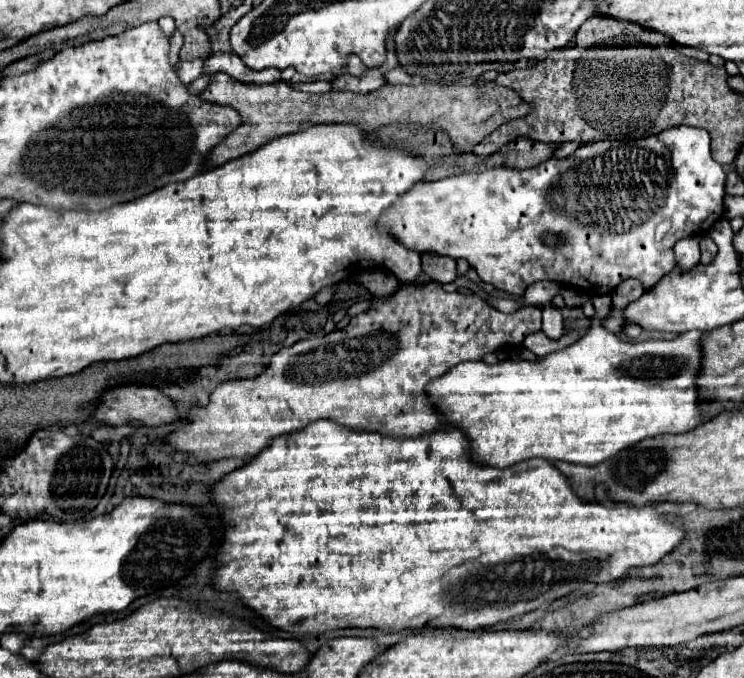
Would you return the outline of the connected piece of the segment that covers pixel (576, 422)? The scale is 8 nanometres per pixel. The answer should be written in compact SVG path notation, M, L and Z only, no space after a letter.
M592 319L592 327L590 331L578 339L576 343L572 343L570 347L550 353L542 359L536 361L502 361L496 365L488 365L484 361L466 361L462 365L456 365L454 369L446 371L442 377L430 381L426 385L426 395L430 397L430 401L434 403L434 407L438 409L438 413L442 413L446 425L454 425L458 427L462 433L466 433L466 439L470 441L470 455L476 463L480 465L494 465L498 469L510 467L514 463L520 463L524 459L532 459L532 457L542 457L548 461L570 461L570 463L582 463L582 465L598 465L602 461L606 461L606 457L616 455L620 449L636 445L638 441L646 439L646 437L656 437L656 435L664 435L664 433L686 433L690 429L694 429L696 425L702 423L700 411L698 411L698 391L694 387L696 381L696 373L700 371L700 363L702 363L702 351L700 351L700 331L688 331L682 333L676 339L648 339L648 341L622 341L616 333L606 331L600 321Z

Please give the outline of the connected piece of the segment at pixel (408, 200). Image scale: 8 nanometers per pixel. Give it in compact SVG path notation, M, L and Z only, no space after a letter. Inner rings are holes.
M670 127L664 129L658 135L646 137L646 139L628 139L628 141L598 141L598 143L588 143L578 147L570 157L564 159L548 159L536 167L530 169L510 169L510 167L492 167L482 173L464 173L456 177L446 177L440 181L420 181L418 185L410 187L408 193L404 193L390 209L386 209L380 219L378 227L386 229L388 235L392 235L398 243L402 243L406 249L418 251L418 253L436 253L442 257L450 259L466 259L480 279L484 283L494 285L496 289L510 293L510 295L524 295L526 287L536 283L536 281L558 281L562 285L576 287L584 295L602 295L602 293L612 293L614 287L618 287L622 281L634 277L644 283L644 287L652 287L658 283L670 269L674 269L676 259L674 259L674 243L684 237L692 235L706 235L710 227L722 219L724 215L724 181L726 173L720 163L716 163L710 155L710 135L704 129L696 127Z

